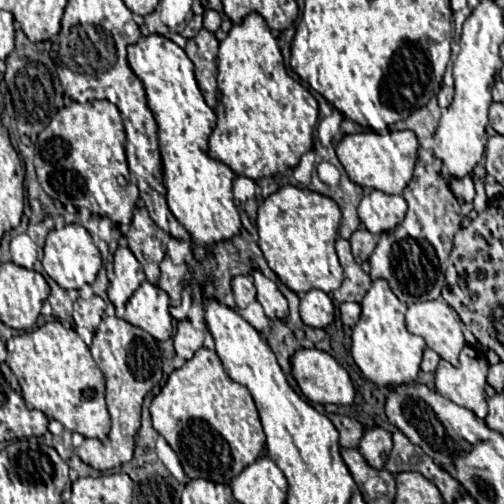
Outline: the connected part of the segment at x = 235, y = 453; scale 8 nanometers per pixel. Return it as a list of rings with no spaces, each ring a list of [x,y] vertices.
[[[200,348],[190,360],[184,362],[182,368],[174,370],[168,376],[166,384],[162,386],[160,394],[152,398],[150,414],[152,414],[154,428],[166,438],[166,442],[178,454],[180,464],[188,478],[206,478],[206,480],[230,484],[248,464],[252,464],[256,458],[264,454],[266,438],[262,432],[262,424],[254,400],[242,384],[234,382],[224,372],[216,350]]]

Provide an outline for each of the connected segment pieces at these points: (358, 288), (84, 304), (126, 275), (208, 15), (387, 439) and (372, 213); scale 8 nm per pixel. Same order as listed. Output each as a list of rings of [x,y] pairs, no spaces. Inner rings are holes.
[[[344,238],[336,240],[336,254],[338,254],[340,264],[344,268],[344,282],[330,296],[336,302],[360,302],[364,298],[364,294],[368,292],[372,280],[360,268],[360,264],[354,260],[354,256],[350,252],[350,242],[348,240],[344,240]]]
[[[92,296],[90,300],[84,300],[84,298],[78,298],[76,304],[74,304],[74,322],[76,326],[84,326],[88,328],[90,332],[94,332],[102,320],[102,314],[104,314],[104,300],[100,296]]]
[[[118,246],[114,252],[114,274],[116,278],[108,288],[108,298],[116,308],[122,308],[134,290],[146,280],[146,276],[136,256],[124,246]]]
[[[206,10],[204,12],[204,28],[206,30],[216,32],[220,28],[220,22],[222,22],[222,18],[220,18],[220,14],[216,10]]]
[[[370,428],[364,432],[358,448],[372,468],[384,468],[388,452],[392,450],[392,436],[384,428]]]
[[[368,190],[358,204],[360,222],[372,232],[382,234],[392,230],[406,214],[406,200],[402,194],[384,194],[380,190]]]

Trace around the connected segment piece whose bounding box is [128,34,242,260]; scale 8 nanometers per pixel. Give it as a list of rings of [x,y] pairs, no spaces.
[[[160,34],[142,36],[136,44],[128,46],[128,62],[142,80],[148,108],[158,122],[168,206],[176,220],[192,234],[196,244],[194,256],[204,260],[210,244],[236,236],[242,226],[232,196],[232,180],[236,174],[224,162],[208,154],[208,136],[216,124],[216,114],[202,98],[190,58],[170,38]]]

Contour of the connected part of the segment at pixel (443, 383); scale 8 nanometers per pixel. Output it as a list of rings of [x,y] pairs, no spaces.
[[[462,350],[458,368],[440,360],[436,370],[436,390],[444,398],[472,410],[478,418],[484,418],[488,414],[484,392],[486,372],[488,360],[484,360],[484,354],[478,350]]]

